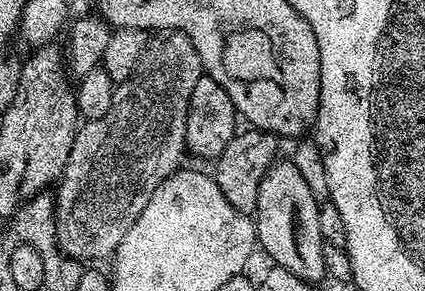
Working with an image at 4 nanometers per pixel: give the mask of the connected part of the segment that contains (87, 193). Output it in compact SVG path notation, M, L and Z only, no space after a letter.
M182 32L158 36L161 36L158 40L150 39L146 43L131 75L114 87L111 110L98 120L85 120L77 129L67 166L55 188L57 244L73 260L101 262L97 260L112 257L119 242L123 242L123 234L135 226L139 214L143 214L143 206L151 202L151 194L182 167L181 155L187 152L185 126L189 99L203 69L195 46L191 46Z

